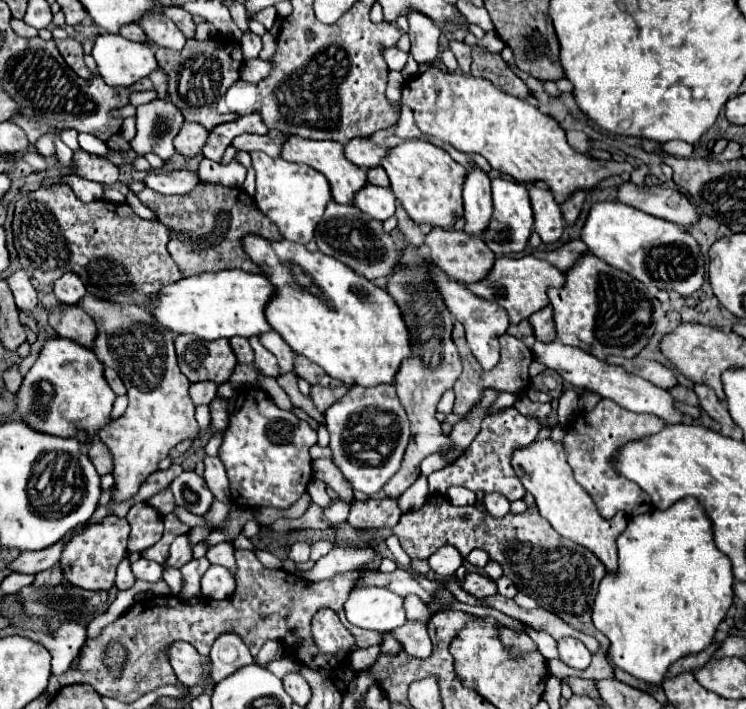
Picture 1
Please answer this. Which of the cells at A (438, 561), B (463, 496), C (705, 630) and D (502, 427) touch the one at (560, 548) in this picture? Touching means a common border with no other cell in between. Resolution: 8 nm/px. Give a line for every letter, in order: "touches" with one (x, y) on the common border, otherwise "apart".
A: touches (448, 544)
B: touches (457, 505)
C: touches (591, 615)
D: touches (438, 493)

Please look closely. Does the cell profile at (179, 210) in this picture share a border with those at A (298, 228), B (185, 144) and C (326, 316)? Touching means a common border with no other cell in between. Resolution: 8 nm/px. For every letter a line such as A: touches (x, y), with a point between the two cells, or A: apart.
A: touches (267, 217)
B: apart
C: touches (249, 254)

